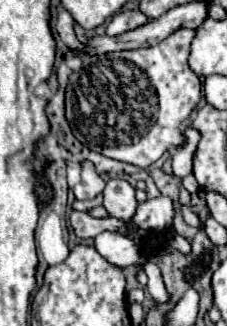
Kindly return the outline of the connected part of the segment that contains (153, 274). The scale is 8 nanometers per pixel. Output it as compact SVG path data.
M148 259L148 261L144 263L144 271L146 271L146 275L148 275L148 285L146 285L146 289L148 289L148 293L152 295L152 299L154 299L156 303L168 303L168 301L170 301L170 293L168 293L166 287L164 287L160 267L158 267L154 261Z

